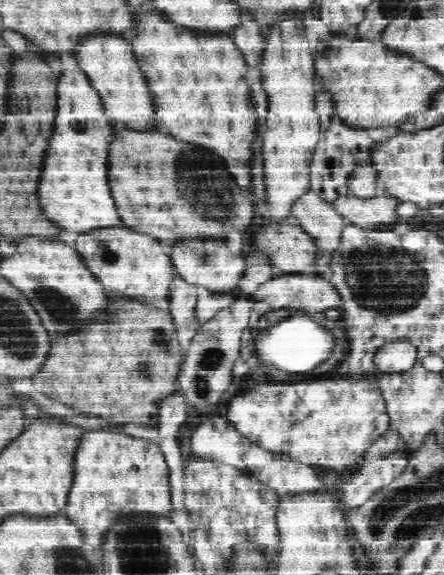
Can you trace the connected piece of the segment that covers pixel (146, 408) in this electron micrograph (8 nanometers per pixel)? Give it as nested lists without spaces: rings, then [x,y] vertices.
[[[111,292],[109,296],[117,300],[117,316],[55,340],[45,368],[33,376],[33,386],[85,416],[95,416],[111,424],[137,420],[137,424],[155,428],[159,420],[157,406],[179,392],[177,374],[183,362],[183,350],[175,324],[163,310],[133,300],[127,306],[117,293]]]

